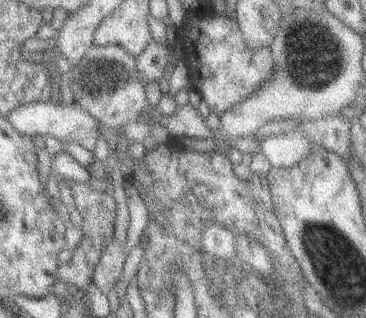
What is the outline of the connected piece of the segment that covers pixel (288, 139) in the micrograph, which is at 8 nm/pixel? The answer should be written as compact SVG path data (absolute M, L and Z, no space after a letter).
M297 128L281 132L276 136L267 136L259 144L259 151L268 164L276 168L294 165L314 148L314 144L311 144Z

